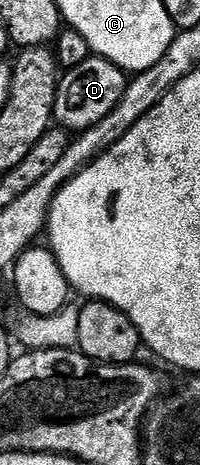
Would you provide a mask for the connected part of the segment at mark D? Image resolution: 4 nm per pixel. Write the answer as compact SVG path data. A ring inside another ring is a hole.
M92 54L80 66L65 71L56 85L56 101L52 111L55 123L72 134L84 132L90 126L102 122L122 98L129 77L124 69Z

